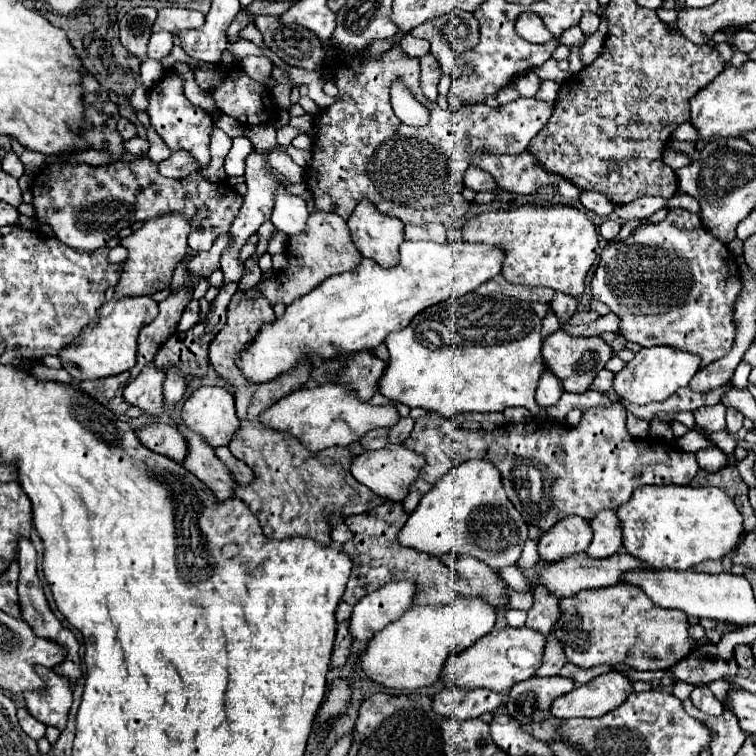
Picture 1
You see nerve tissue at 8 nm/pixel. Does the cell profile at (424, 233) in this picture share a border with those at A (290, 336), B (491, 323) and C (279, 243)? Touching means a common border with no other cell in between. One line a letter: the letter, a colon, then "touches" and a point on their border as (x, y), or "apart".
A: touches (426, 240)
B: apart
C: apart

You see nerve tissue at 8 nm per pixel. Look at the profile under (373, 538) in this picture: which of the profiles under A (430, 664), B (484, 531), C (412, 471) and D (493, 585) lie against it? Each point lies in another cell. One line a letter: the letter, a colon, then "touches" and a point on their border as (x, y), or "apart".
A: touches (436, 604)
B: touches (410, 546)
C: touches (393, 500)
D: touches (455, 583)

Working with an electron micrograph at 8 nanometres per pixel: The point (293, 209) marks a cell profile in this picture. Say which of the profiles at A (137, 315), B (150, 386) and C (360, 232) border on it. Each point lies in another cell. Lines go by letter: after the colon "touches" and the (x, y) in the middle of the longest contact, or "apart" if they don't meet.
A: apart
B: apart
C: apart

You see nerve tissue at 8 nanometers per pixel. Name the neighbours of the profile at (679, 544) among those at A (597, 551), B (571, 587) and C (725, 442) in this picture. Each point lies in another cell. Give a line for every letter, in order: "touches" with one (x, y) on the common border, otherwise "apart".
A: touches (620, 527)
B: touches (633, 556)
C: apart

